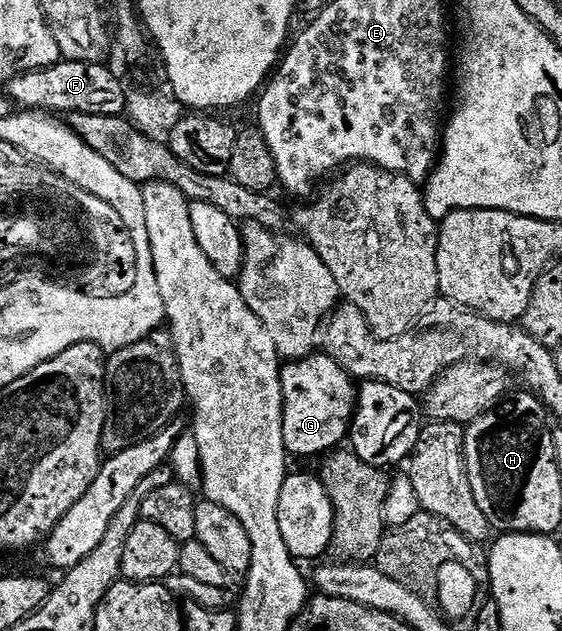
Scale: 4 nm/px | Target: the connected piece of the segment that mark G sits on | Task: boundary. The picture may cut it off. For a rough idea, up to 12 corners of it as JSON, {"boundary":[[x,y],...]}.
{"boundary":[[318,351],[282,365],[291,458],[347,440],[356,381]]}

